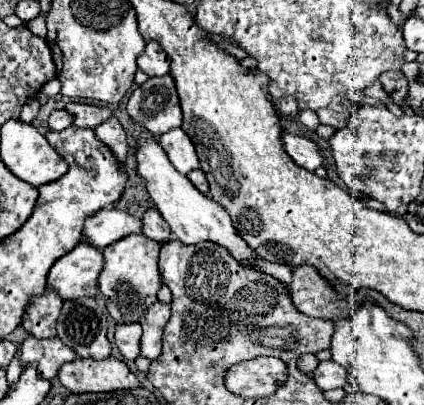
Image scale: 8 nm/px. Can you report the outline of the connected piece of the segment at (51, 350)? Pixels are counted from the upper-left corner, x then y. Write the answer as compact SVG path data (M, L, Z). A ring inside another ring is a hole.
M34 336L26 338L20 346L20 364L28 366L32 362L38 364L38 374L46 380L52 380L58 372L58 368L66 362L72 362L76 354L72 348L64 346L60 338L48 338L48 340L38 340Z

